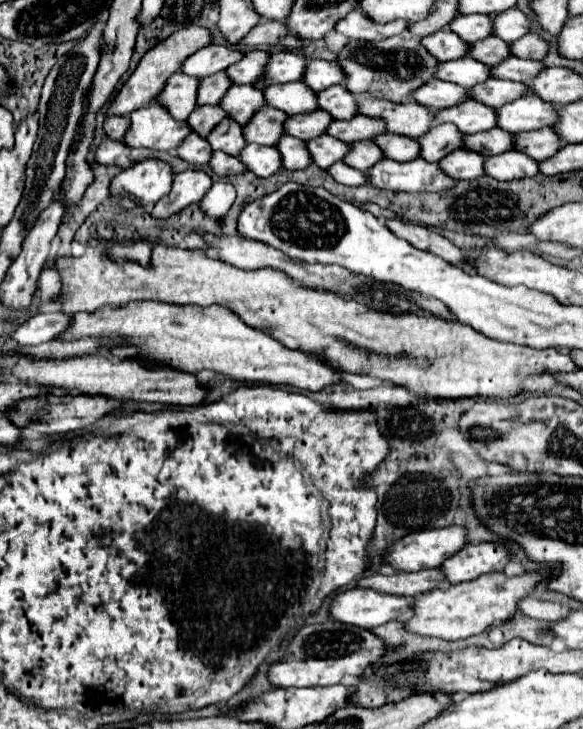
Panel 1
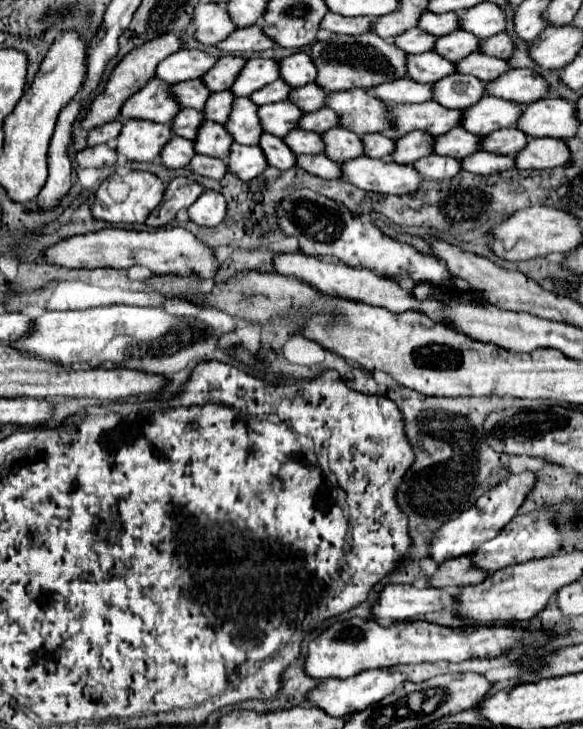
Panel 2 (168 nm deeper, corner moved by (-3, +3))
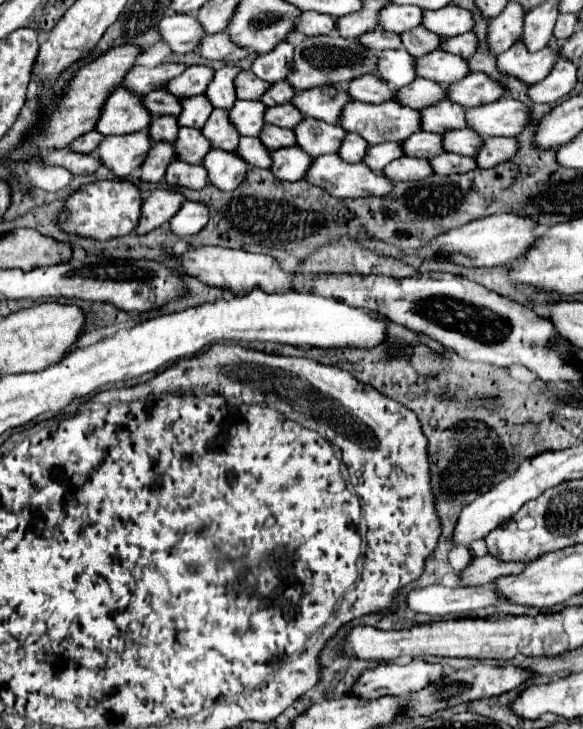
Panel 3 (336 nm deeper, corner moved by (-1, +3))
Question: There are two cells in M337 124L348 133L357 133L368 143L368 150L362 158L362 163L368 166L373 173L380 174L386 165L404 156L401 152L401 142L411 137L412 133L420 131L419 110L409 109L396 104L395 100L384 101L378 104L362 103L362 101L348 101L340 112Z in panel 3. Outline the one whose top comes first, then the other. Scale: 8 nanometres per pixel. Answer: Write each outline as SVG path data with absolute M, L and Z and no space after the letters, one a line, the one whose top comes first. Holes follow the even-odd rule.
M395 100L384 101L378 104L362 103L362 101L348 101L340 112L337 124L348 133L357 133L367 141L368 146L385 142L401 143L412 133L420 131L419 110L409 109L406 106L396 104Z
M385 142L368 146L368 150L365 151L361 162L368 166L373 173L380 174L391 161L403 156L404 152L401 152L401 143Z

